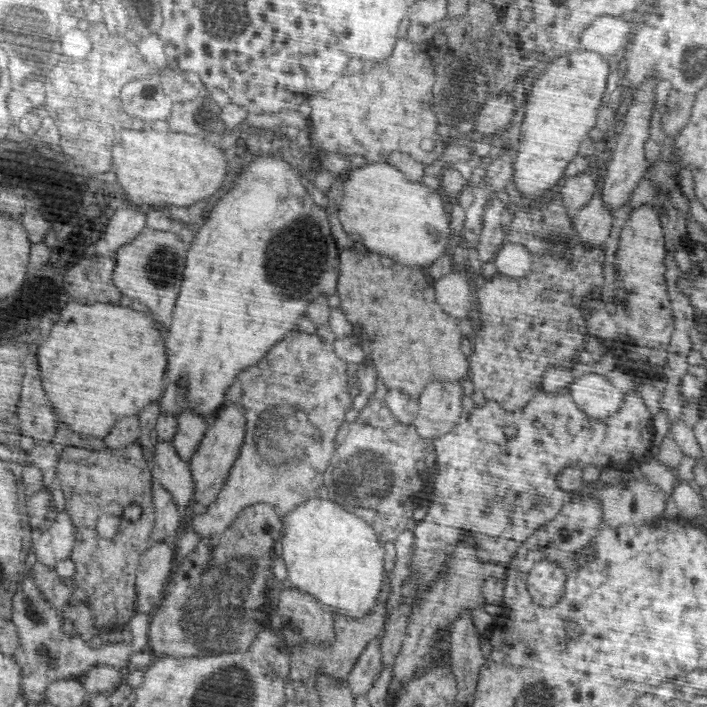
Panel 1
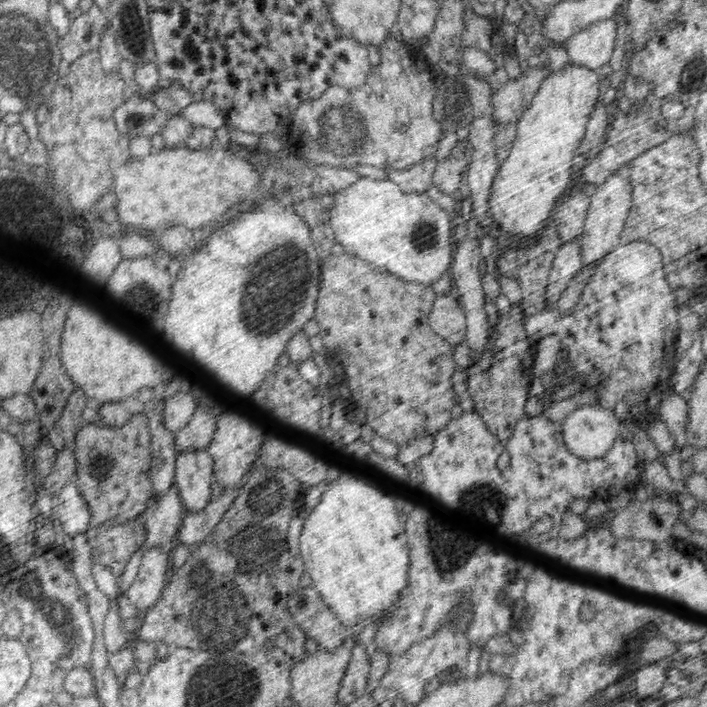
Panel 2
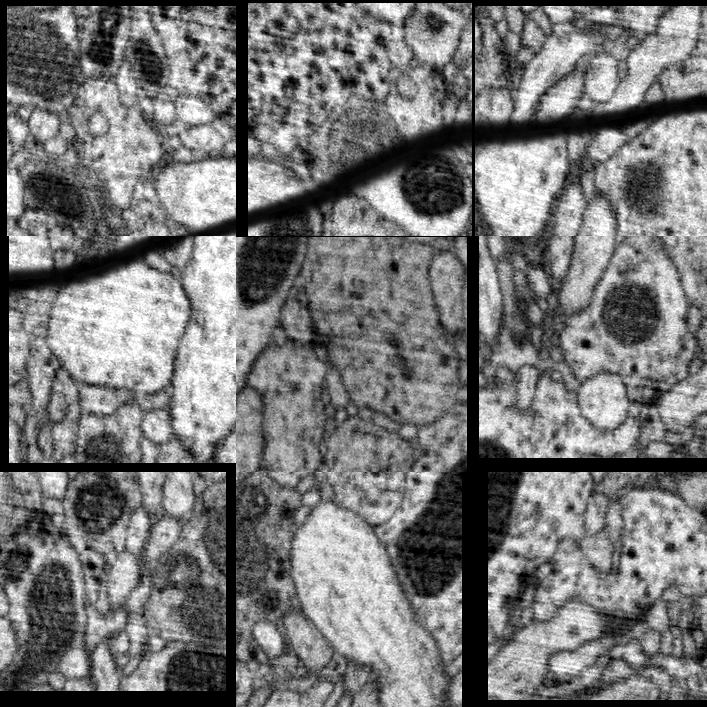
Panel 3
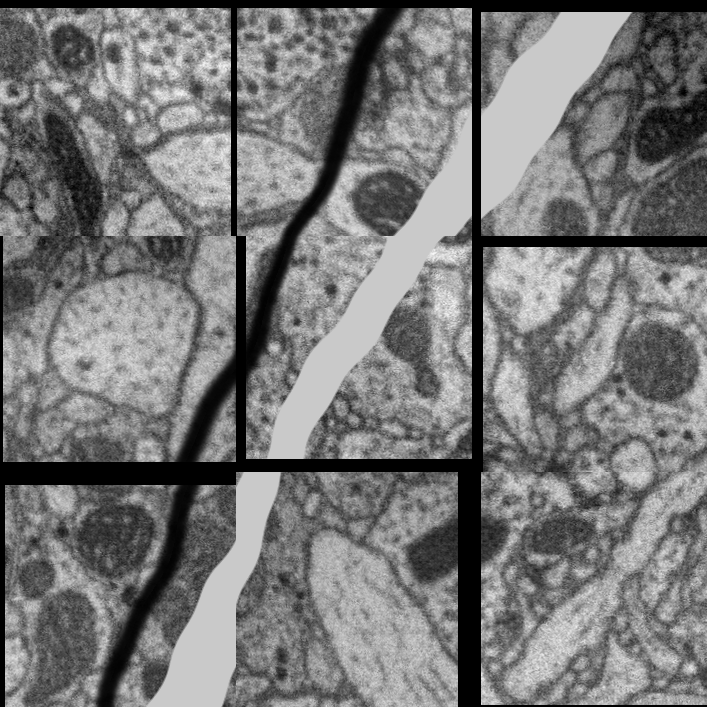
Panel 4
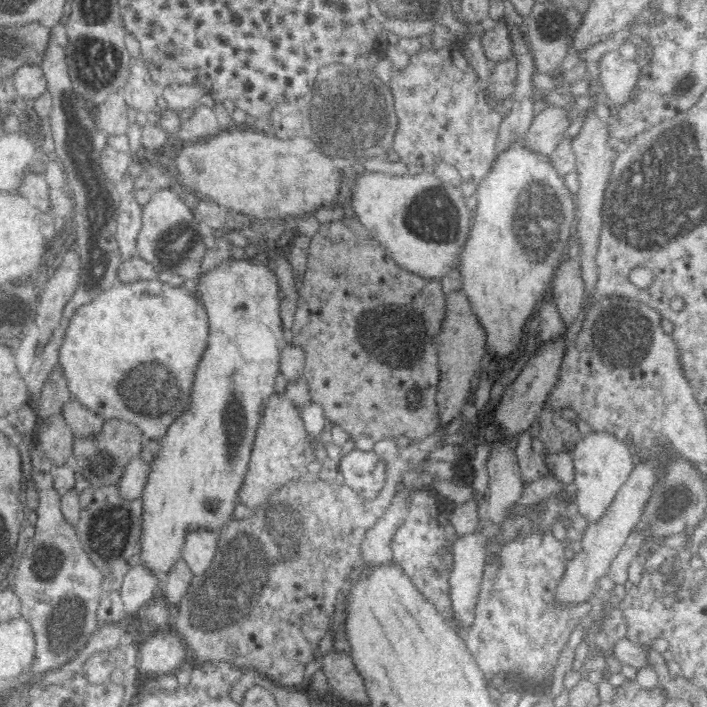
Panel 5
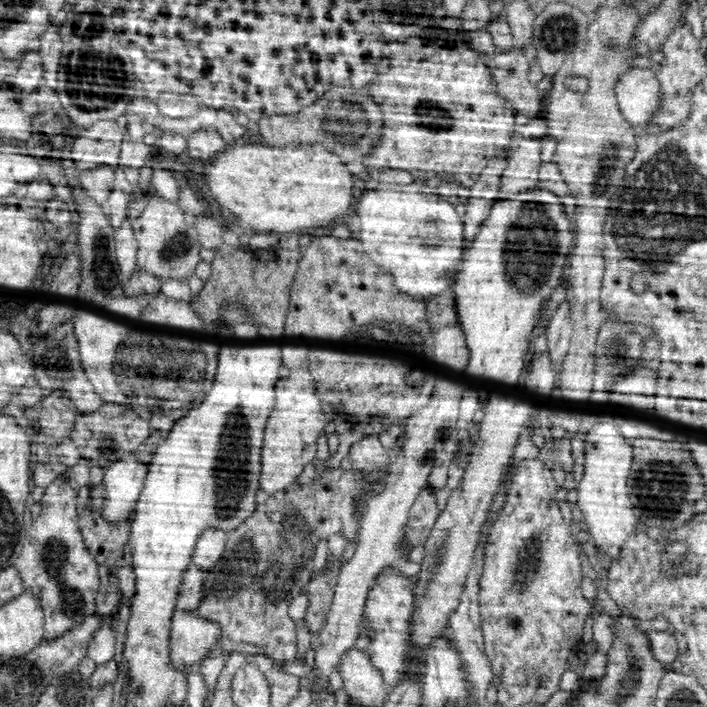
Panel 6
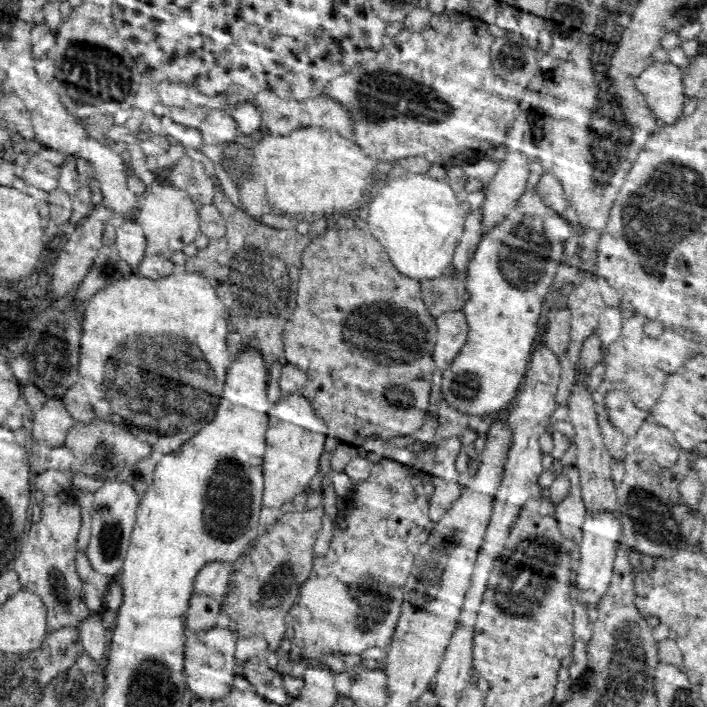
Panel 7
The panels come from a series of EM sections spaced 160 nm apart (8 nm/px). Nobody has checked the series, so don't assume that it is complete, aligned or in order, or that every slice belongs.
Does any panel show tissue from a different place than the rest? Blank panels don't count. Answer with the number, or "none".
none

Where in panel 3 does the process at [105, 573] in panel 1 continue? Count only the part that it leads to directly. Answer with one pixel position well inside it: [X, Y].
[110, 448]

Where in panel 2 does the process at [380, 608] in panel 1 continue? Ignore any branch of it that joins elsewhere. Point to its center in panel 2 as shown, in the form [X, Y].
[317, 679]

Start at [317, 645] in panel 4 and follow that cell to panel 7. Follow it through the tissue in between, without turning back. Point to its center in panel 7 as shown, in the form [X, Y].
[369, 691]

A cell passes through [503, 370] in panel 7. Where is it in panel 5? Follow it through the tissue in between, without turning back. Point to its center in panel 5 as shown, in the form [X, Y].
[523, 222]

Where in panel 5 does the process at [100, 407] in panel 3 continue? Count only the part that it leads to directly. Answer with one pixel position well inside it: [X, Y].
[84, 423]

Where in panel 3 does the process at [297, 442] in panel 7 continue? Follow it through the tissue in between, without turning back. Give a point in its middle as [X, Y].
[239, 454]

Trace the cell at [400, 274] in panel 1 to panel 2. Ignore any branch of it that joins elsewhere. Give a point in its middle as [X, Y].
[392, 372]

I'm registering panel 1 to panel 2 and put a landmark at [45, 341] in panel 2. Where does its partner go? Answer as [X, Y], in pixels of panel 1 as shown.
[28, 372]

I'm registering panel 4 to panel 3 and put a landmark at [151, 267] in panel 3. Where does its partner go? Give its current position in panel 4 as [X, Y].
[148, 286]

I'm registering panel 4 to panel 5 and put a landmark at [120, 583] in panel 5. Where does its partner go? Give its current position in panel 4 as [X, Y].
[125, 591]

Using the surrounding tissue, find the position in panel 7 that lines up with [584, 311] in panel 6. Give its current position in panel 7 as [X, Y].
[587, 299]

